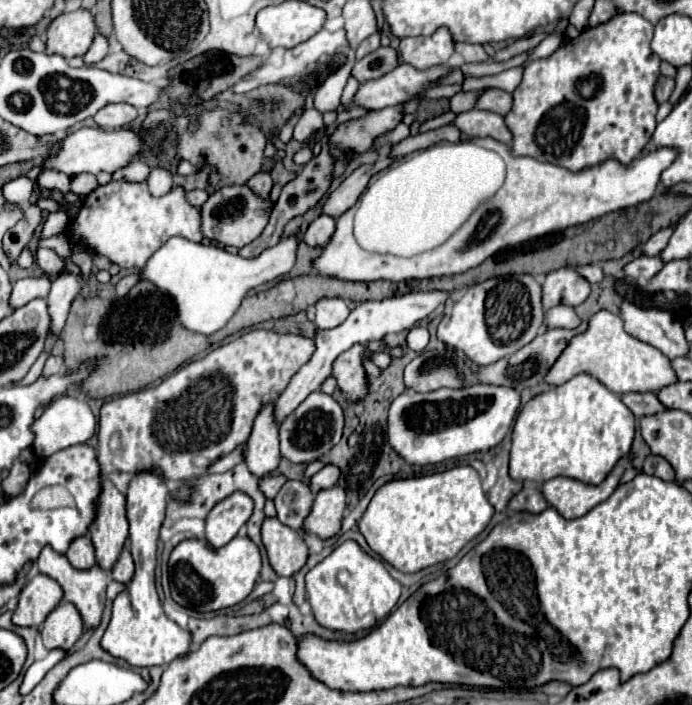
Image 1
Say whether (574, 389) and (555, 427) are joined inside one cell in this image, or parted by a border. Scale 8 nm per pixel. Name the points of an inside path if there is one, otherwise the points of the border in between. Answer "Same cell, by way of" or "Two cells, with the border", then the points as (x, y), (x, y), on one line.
Same cell, by way of (563, 421)

